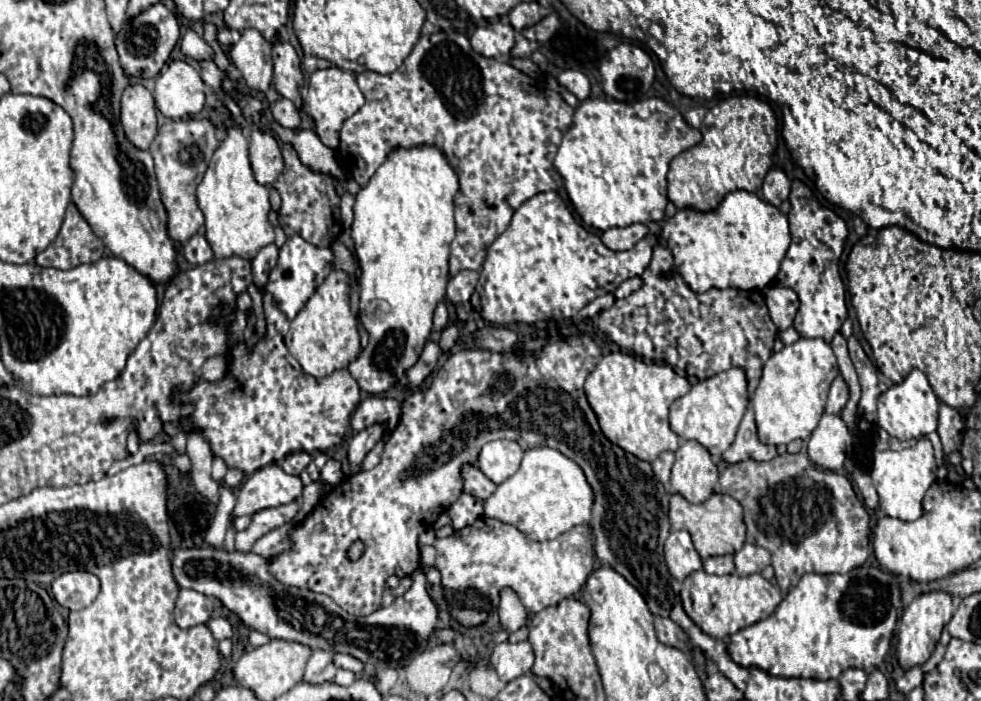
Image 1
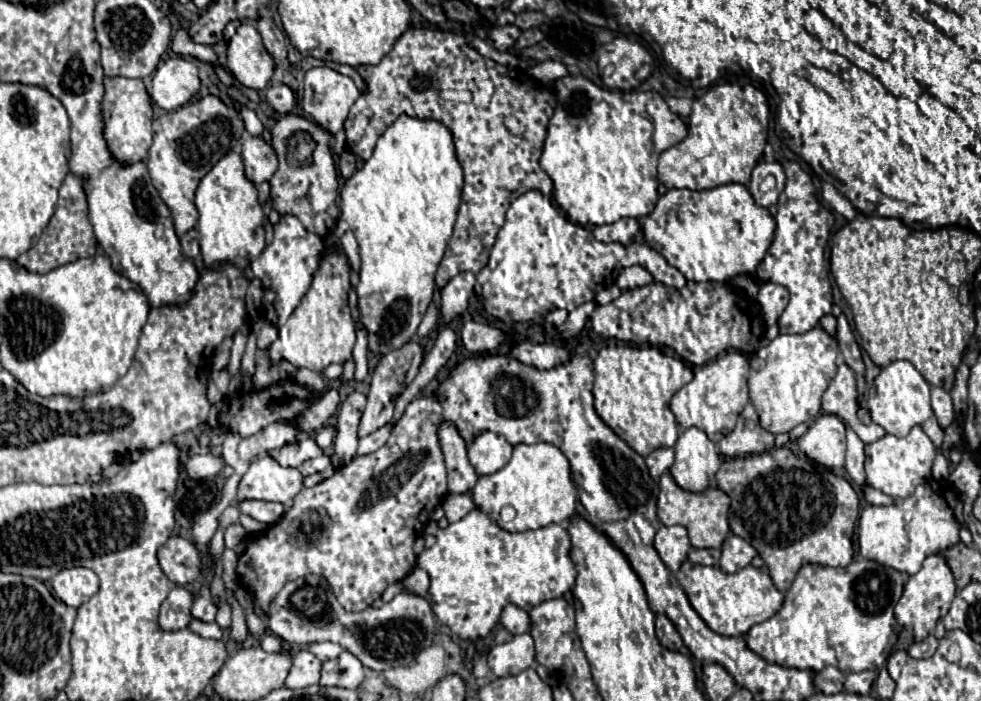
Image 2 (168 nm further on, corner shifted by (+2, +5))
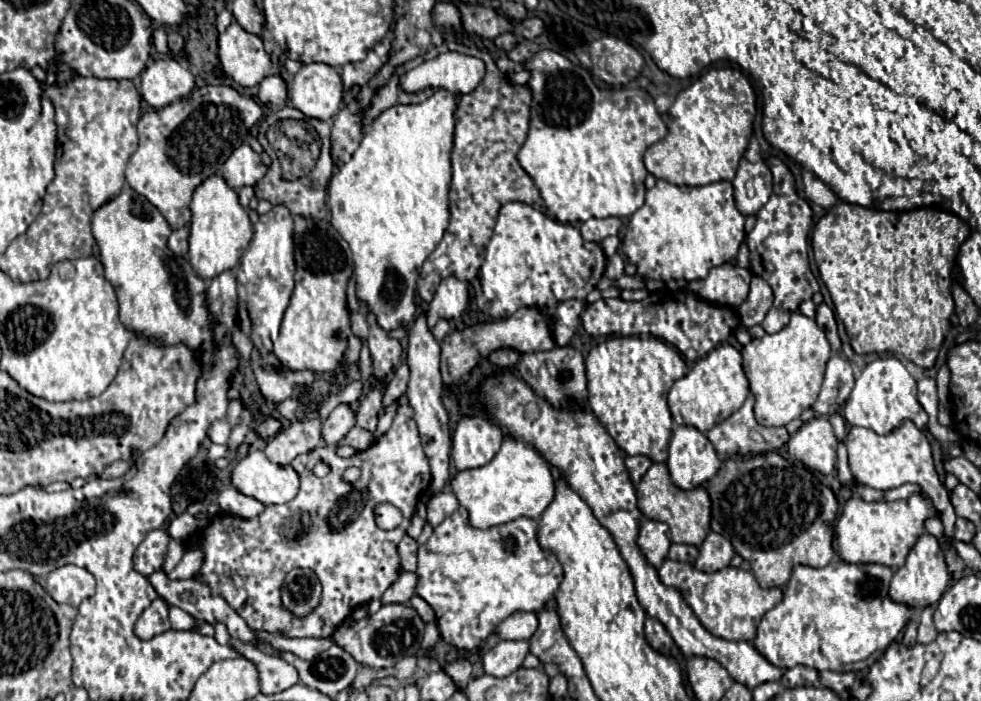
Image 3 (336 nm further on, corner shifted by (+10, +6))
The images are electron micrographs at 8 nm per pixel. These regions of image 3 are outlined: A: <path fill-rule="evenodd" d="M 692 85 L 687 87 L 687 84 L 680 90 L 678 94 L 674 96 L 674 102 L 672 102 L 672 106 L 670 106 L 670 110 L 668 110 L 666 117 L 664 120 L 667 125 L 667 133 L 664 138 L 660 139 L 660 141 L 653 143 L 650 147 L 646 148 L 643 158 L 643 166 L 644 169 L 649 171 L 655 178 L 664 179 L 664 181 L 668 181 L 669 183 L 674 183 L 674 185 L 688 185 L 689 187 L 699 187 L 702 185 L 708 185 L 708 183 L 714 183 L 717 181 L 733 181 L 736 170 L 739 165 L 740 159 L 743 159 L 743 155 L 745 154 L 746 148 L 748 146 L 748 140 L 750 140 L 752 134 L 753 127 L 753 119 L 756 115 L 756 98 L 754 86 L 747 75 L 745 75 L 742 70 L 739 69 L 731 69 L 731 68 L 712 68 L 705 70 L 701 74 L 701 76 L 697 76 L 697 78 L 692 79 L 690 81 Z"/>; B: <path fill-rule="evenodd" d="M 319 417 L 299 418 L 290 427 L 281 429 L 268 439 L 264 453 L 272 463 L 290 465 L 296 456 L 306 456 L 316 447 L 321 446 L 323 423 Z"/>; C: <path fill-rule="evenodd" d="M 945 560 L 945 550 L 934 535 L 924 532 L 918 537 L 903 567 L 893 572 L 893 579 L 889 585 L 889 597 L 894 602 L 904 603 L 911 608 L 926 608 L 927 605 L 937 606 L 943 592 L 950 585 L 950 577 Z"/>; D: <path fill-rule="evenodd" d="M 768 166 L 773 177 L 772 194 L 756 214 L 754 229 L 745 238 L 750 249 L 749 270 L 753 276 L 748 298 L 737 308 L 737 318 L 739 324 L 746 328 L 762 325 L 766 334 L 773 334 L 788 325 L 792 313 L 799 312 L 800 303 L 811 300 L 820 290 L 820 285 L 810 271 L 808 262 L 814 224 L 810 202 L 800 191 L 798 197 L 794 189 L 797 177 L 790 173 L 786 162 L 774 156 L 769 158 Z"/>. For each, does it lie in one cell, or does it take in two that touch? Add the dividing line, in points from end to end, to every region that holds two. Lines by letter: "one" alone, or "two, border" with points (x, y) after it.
A: one
B: one
C: one
D: two, border (753, 275), (758, 274), (772, 291), (771, 306), (763, 316), (761, 324)

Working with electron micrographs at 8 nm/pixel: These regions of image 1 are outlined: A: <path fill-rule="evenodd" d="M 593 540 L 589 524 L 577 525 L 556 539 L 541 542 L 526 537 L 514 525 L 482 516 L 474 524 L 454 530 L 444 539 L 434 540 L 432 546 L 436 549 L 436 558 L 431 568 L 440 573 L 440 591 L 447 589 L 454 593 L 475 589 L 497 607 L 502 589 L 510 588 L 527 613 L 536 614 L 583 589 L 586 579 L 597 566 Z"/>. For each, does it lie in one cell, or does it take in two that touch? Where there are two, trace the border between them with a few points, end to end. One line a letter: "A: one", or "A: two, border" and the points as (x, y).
A: one

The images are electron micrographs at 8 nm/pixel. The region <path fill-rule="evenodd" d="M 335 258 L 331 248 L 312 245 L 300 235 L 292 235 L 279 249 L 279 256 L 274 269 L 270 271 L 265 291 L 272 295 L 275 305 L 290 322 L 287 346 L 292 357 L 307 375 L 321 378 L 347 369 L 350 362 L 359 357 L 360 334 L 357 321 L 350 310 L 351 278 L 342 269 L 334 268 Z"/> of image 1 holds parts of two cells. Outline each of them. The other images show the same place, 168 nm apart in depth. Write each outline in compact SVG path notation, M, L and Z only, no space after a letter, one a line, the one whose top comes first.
M292 235L279 249L276 266L269 273L265 291L272 295L275 305L286 316L287 321L292 322L326 276L333 272L334 266L335 258L331 248L321 248L312 245L300 235Z
M334 268L290 322L286 339L288 351L307 375L316 378L329 376L347 369L349 363L359 357L360 334L356 318L350 310L350 297L350 275Z

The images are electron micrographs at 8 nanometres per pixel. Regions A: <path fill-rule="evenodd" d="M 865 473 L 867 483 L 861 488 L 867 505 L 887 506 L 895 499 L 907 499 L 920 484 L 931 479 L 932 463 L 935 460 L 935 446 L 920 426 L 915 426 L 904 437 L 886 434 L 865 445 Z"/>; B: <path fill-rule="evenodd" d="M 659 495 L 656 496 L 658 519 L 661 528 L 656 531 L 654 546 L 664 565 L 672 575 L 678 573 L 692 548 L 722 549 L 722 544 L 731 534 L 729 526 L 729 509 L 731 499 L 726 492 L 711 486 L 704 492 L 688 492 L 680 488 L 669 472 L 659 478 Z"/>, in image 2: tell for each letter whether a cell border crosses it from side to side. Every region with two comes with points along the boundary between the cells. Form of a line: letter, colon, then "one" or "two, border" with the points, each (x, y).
A: two, border (867, 483), (880, 489), (893, 500)
B: two, border (661, 525), (681, 525), (687, 531), (689, 543), (693, 547)

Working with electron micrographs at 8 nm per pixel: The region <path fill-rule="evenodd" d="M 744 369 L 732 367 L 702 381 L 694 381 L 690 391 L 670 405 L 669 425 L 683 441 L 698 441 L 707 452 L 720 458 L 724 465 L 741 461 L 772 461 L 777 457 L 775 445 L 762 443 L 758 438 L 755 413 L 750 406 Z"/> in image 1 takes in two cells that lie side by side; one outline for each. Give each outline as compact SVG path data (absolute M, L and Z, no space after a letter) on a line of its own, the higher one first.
M732 367L702 381L694 381L690 391L670 405L669 425L683 441L698 441L707 452L720 458L732 445L738 426L751 404L744 369Z
M749 405L732 445L720 456L720 459L726 461L723 462L724 465L733 465L747 460L772 461L774 457L777 457L776 446L762 443L758 438L755 413L753 407Z

